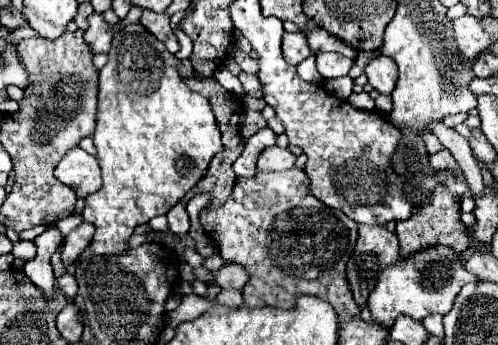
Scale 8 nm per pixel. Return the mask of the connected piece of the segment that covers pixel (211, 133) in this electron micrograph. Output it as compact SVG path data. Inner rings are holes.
M139 22L127 24L115 32L109 62L99 72L99 104L93 142L103 172L103 186L85 198L83 220L95 226L95 236L83 252L85 258L123 254L133 228L147 224L153 216L167 214L205 174L211 158L223 150L221 132L209 102L183 82L179 66L181 60L165 50L165 44Z

